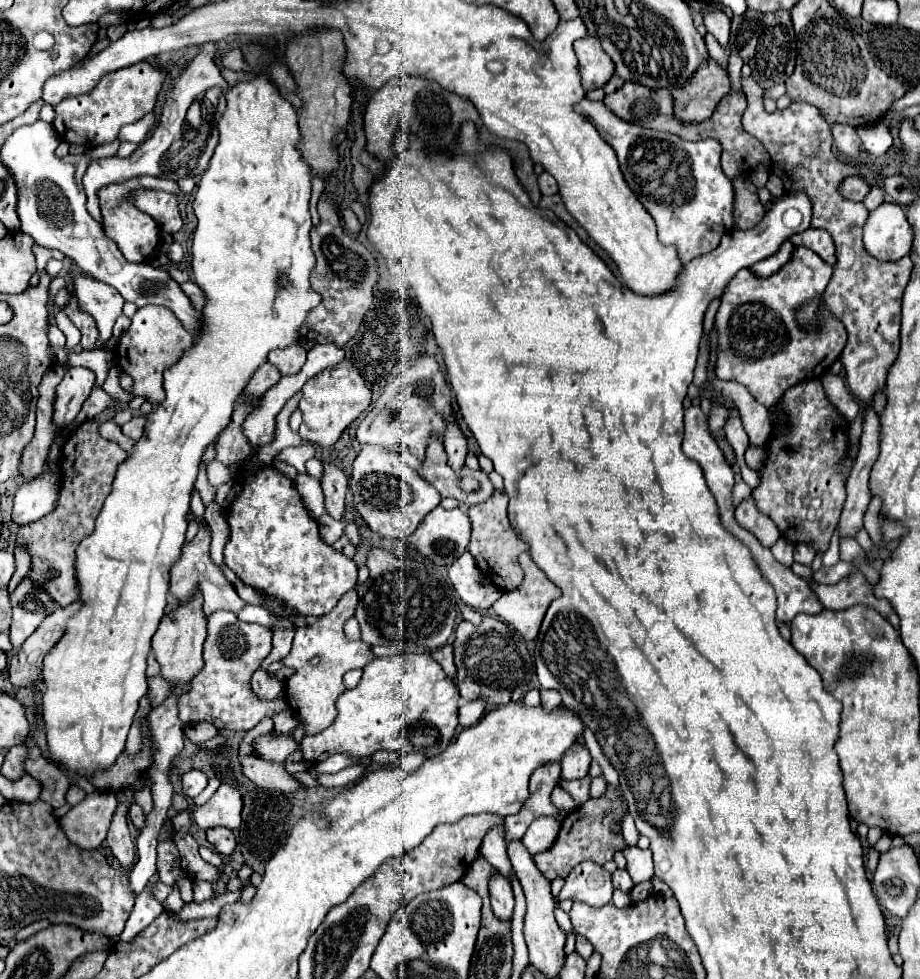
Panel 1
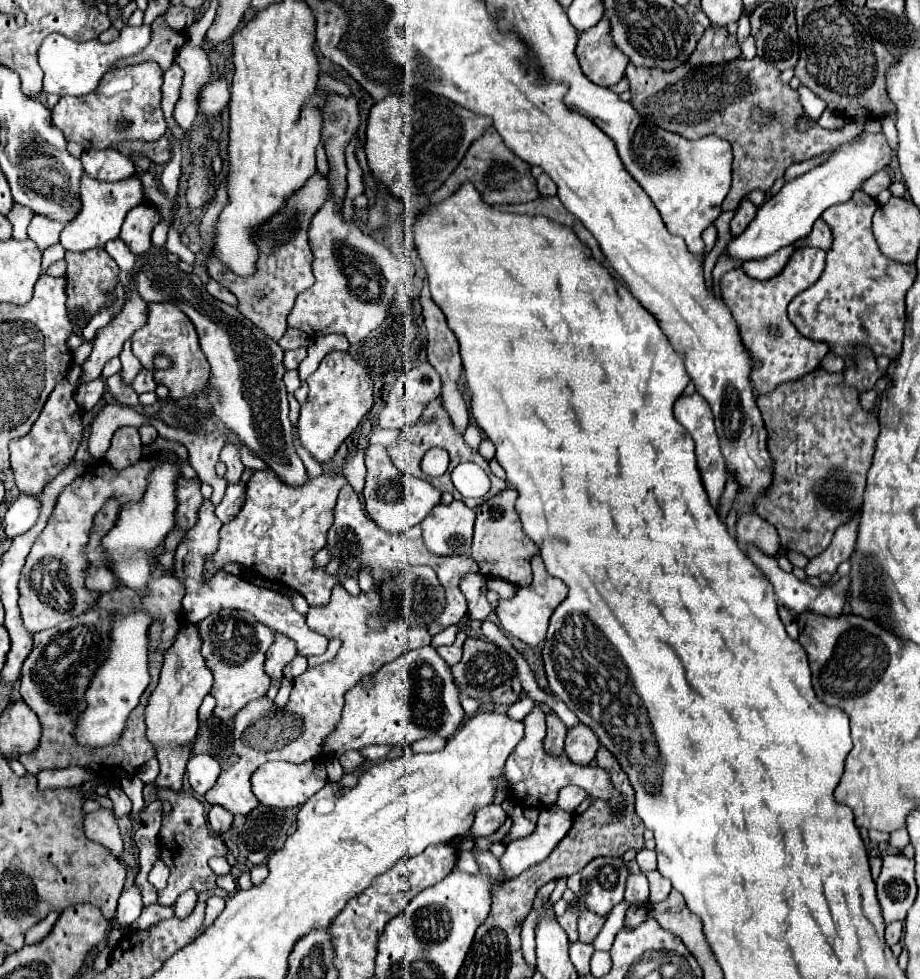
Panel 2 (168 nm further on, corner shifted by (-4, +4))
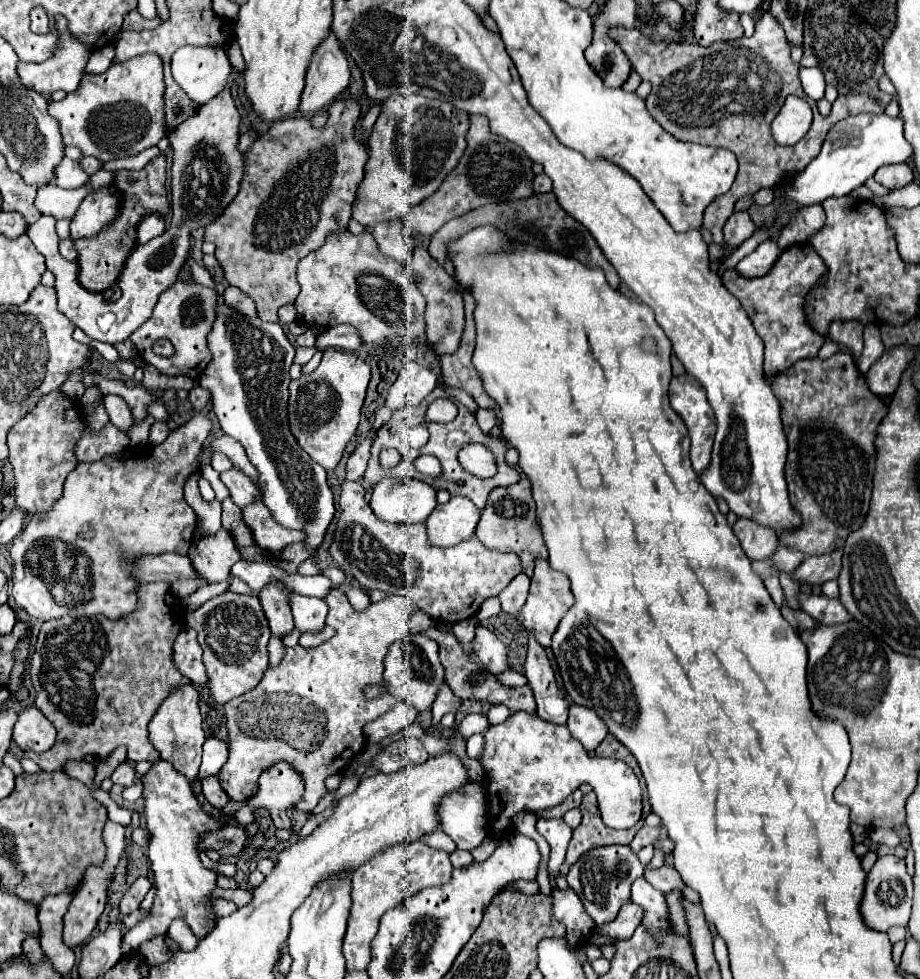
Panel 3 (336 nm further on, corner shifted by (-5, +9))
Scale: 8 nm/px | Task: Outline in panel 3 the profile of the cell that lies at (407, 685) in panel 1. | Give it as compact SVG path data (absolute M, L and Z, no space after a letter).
M409 634L405 640L397 640L389 646L389 652L383 662L383 680L389 692L397 698L403 698L405 702L411 702L419 710L419 714L433 706L435 694L439 692L439 686L445 682L445 672L437 652L437 642L433 642L425 634Z

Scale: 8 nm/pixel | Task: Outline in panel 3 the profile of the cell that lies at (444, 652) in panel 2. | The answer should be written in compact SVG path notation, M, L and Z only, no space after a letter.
M473 616L473 618L469 618L469 620L463 620L463 622L453 624L453 634L455 634L455 638L457 638L463 646L469 646L471 640L475 638L477 626L479 626L479 620L477 620L477 616Z

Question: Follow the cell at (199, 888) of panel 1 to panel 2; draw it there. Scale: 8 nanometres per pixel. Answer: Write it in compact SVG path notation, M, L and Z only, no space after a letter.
M210 897L208 901L208 907L206 907L206 921L204 921L204 929L208 927L208 925L212 925L214 923L214 919L222 913L222 909L224 909L224 897Z

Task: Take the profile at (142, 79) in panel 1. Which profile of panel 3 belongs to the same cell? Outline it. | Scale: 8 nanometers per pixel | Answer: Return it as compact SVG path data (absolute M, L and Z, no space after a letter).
M143 54L127 62L115 62L103 74L85 74L79 88L59 102L51 100L47 112L59 122L67 146L79 148L83 156L109 162L121 156L135 156L141 150L155 146L167 134L163 94L165 82L161 58L157 54Z

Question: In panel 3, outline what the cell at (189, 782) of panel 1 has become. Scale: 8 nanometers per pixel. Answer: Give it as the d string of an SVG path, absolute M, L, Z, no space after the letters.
M207 738L203 744L203 764L199 770L199 778L207 778L217 774L229 756L229 744L219 738Z

